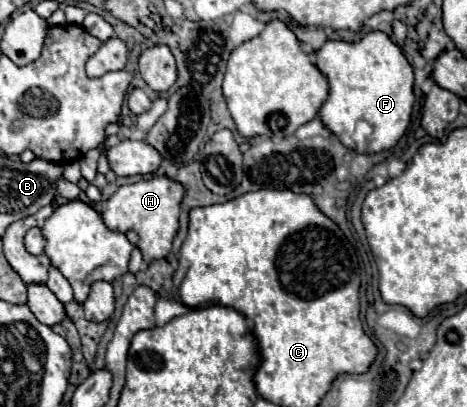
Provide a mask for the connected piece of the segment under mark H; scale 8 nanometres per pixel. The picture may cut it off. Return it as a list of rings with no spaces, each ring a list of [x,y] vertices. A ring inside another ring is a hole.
[[[166,175],[142,179],[132,185],[120,187],[106,203],[106,211],[102,219],[108,229],[126,233],[134,231],[138,235],[138,249],[146,261],[164,259],[172,249],[172,239],[178,231],[178,215],[180,215],[180,201],[184,197],[184,187]]]

